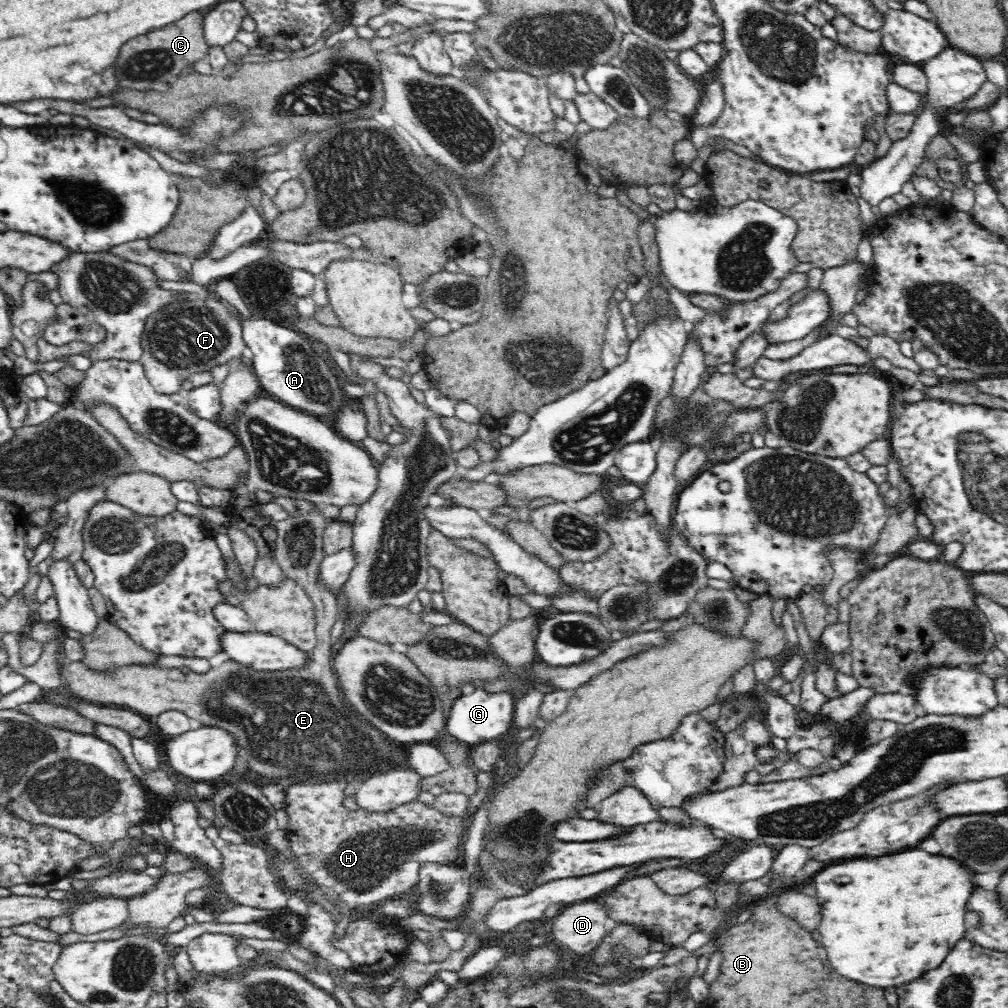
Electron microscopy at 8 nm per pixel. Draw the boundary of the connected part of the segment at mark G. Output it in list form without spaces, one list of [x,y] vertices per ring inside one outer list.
[[[482,688],[467,690],[465,694],[454,700],[454,706],[446,724],[448,733],[459,741],[473,746],[491,741],[510,730],[514,707],[514,697],[507,692],[490,693]]]

